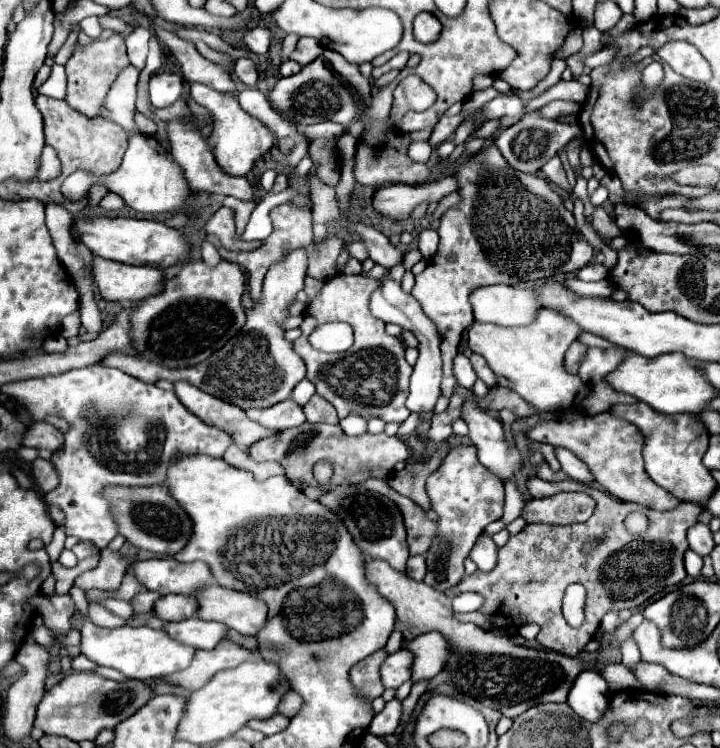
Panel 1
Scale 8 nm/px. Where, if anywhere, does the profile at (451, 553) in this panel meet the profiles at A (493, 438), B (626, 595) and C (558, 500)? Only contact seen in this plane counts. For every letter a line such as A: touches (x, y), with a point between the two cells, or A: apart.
A: touches (485, 466)
B: touches (455, 584)
C: apart

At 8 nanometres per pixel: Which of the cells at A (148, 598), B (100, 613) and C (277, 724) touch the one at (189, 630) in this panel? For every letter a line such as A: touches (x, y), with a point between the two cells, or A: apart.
A: apart
B: apart
C: apart

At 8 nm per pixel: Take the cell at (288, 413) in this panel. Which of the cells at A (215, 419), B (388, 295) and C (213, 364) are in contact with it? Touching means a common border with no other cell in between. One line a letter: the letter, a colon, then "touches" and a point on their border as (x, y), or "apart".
A: touches (260, 423)
B: apart
C: touches (267, 407)

